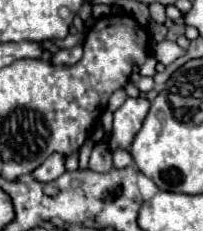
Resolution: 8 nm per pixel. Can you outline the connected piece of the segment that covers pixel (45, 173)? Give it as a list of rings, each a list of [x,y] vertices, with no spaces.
[[[52,154],[52,158],[48,158],[42,166],[38,166],[32,172],[32,176],[40,182],[52,182],[52,180],[56,180],[58,176],[62,176],[66,172],[64,160],[66,160],[64,154]]]

